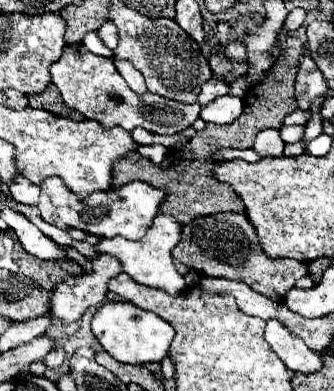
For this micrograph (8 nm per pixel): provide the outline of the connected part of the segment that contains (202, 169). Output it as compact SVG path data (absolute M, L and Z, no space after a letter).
M288 37L288 49L278 57L274 67L266 73L266 77L250 87L250 93L246 95L246 105L242 115L228 125L214 125L208 123L206 129L198 131L196 137L182 149L170 149L166 155L166 161L162 165L154 165L150 159L142 157L140 153L128 153L122 157L122 161L114 163L114 187L122 187L130 181L146 181L154 187L162 187L168 191L168 197L162 205L162 213L174 217L180 225L188 225L192 219L202 215L214 215L214 213L244 213L244 201L234 193L234 189L214 177L216 159L214 153L218 149L226 147L252 147L256 133L264 129L282 129L282 121L288 113L292 113L296 105L294 97L294 77L298 71L298 61L304 55L304 43L298 37Z

